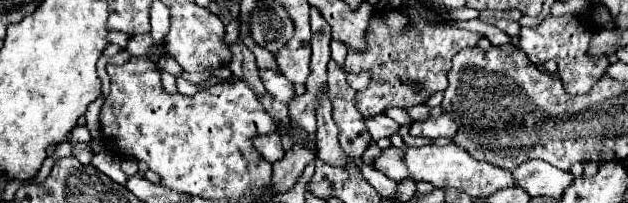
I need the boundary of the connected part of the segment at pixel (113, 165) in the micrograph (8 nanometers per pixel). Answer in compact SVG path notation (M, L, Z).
M107 152L95 154L91 164L93 164L97 170L101 170L103 174L107 174L111 180L115 180L115 182L119 182L119 184L123 184L123 186L125 186L127 180L129 180L129 176L119 168L119 160L117 160L115 156L107 154Z

